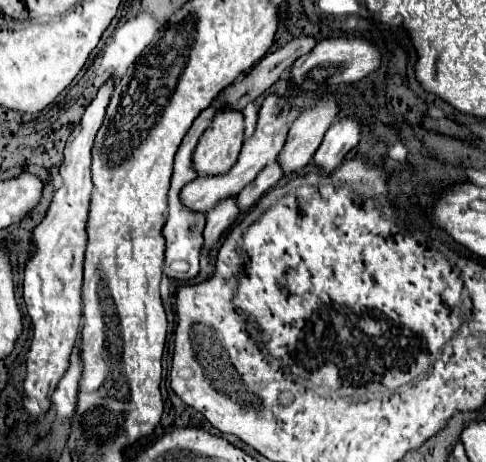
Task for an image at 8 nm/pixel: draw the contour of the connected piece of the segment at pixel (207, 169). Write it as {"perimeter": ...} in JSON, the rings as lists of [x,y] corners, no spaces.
{"perimeter":[[[219,111],[215,115],[193,153],[193,167],[199,175],[223,175],[235,165],[243,145],[243,129],[241,111]]]}

